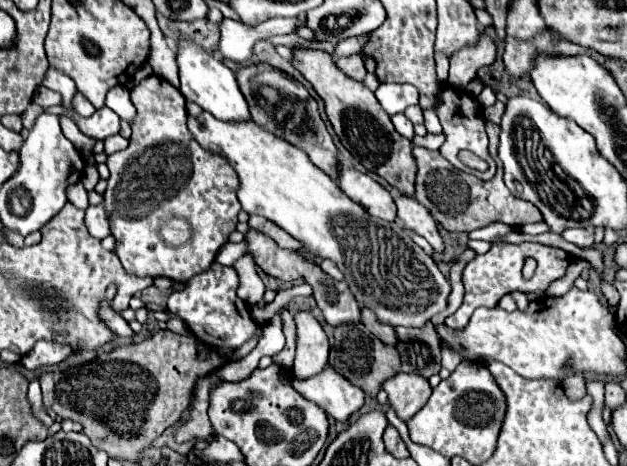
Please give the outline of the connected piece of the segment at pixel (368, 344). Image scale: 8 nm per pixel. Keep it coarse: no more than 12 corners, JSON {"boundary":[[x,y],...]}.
{"boundary":[[363,324],[335,328],[329,364],[371,398],[401,372]]}

